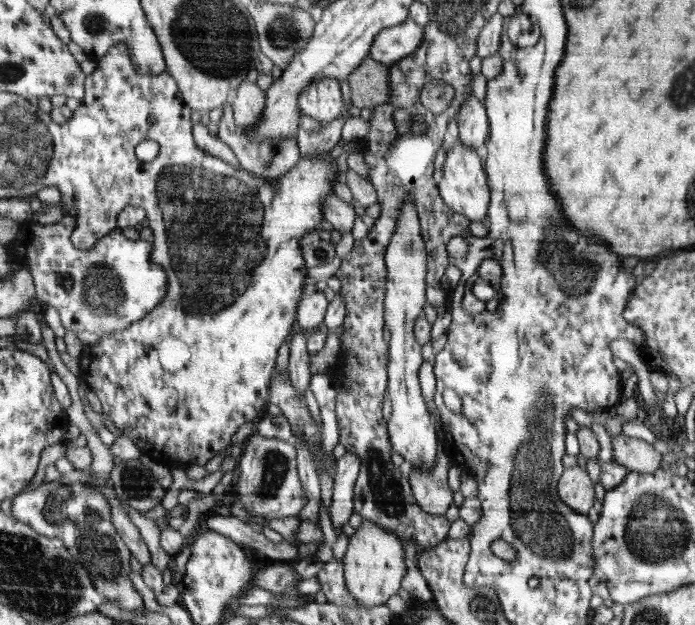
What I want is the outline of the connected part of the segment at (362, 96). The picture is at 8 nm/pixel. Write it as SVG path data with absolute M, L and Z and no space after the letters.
M372 57L363 60L347 76L350 98L366 108L388 102L391 94L389 68Z

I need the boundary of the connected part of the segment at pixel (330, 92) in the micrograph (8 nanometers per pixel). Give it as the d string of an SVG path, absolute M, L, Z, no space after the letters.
M320 79L307 84L299 96L299 108L302 114L315 118L322 124L342 115L342 92L338 79Z

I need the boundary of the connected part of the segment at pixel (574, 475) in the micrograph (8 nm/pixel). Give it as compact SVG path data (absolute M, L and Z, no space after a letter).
M579 465L567 468L558 484L560 500L578 513L588 515L594 506L594 486L588 472Z

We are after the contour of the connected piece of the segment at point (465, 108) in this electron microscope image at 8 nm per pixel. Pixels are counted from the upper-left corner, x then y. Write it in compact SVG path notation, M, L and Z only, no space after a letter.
M472 94L460 107L457 122L459 124L459 142L467 144L476 151L486 147L488 138L488 116L484 103Z

